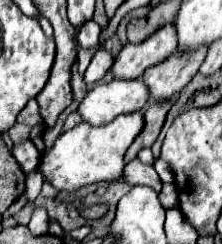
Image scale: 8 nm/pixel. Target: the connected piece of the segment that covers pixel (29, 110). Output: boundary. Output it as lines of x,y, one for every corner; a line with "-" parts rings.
31,99
31,101
23,107
23,110
21,110
17,116
17,120
30,127
34,127
42,122
41,115
39,115
39,103
37,103
37,99

